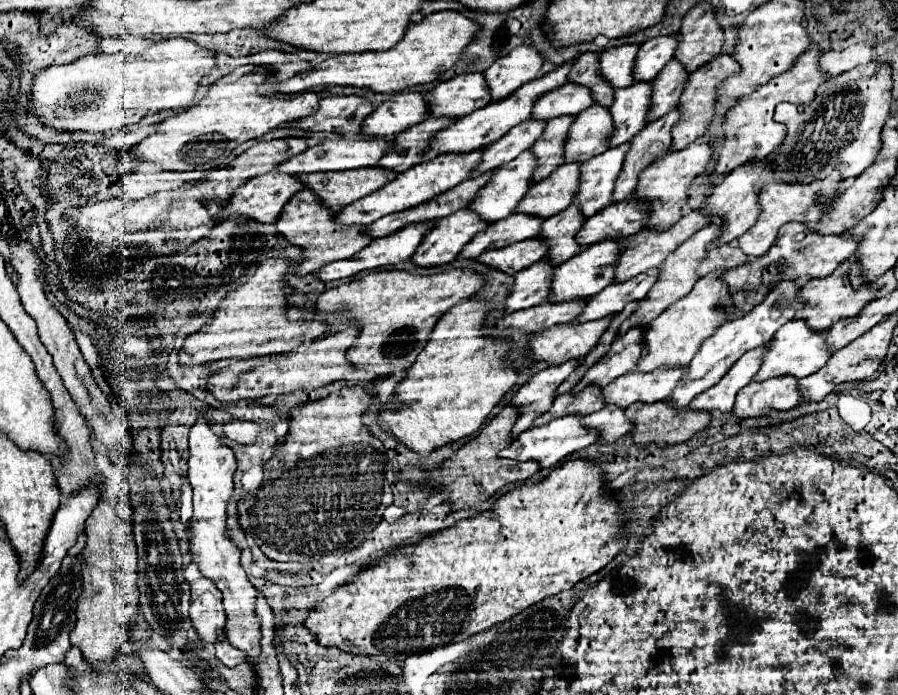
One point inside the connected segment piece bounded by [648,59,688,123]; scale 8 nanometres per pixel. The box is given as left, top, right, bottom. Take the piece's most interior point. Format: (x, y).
(667, 85)

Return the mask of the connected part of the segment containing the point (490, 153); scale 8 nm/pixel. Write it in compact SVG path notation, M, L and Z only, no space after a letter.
M524 121L516 127L512 127L502 139L498 139L496 143L492 143L484 149L480 165L476 167L472 177L488 173L488 171L502 167L508 161L516 159L522 151L532 147L532 143L542 135L544 127L546 127L544 121Z

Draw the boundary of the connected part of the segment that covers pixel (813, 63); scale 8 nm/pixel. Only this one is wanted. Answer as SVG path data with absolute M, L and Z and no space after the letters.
M808 49L800 59L796 59L796 67L792 71L784 71L784 75L776 75L776 79L770 79L764 87L758 87L752 95L740 97L724 115L722 121L722 133L724 133L724 145L718 155L718 163L714 171L710 173L710 185L720 185L722 175L728 175L732 169L744 165L744 163L756 163L760 159L766 159L786 137L786 125L776 123L772 119L774 107L782 101L806 105L814 99L816 89L826 81L826 75L818 69L818 49Z

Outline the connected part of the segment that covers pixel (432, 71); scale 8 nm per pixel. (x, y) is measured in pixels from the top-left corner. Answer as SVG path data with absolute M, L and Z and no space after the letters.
M436 11L426 15L420 23L410 23L404 39L396 43L388 51L368 51L368 53L352 53L352 55L332 55L322 61L314 69L294 75L292 79L274 85L272 93L304 93L306 87L358 87L374 93L398 93L408 87L432 83L440 73L448 71L466 45L472 41L472 35L478 31L478 25L456 11Z

